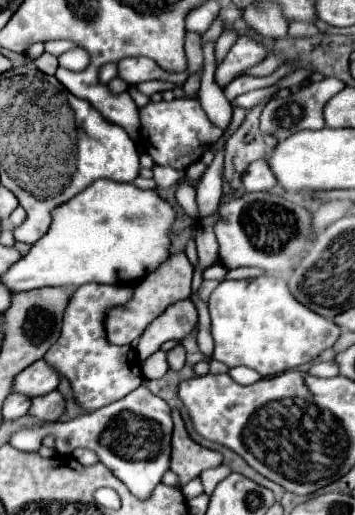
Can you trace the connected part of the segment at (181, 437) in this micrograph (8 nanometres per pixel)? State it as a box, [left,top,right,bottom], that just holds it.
[170,409,222,485]

